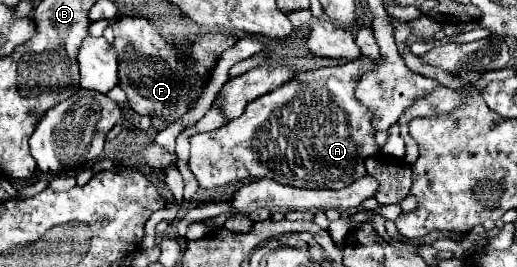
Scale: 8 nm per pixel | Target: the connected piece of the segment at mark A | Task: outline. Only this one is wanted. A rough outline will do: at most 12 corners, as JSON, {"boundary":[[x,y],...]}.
{"boundary":[[360,58],[192,136],[202,188],[342,188],[378,154]]}

